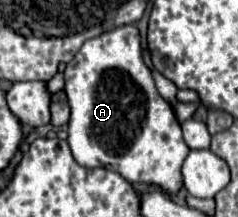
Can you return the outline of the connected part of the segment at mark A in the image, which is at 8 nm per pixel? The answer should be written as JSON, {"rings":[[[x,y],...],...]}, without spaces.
{"rings":[[[121,25],[85,41],[65,67],[65,93],[71,107],[67,141],[79,165],[107,167],[117,171],[129,183],[157,185],[169,195],[177,195],[183,189],[181,165],[191,149],[183,141],[181,125],[171,103],[167,103],[155,89],[153,73],[141,57],[141,41],[135,25]]]}

